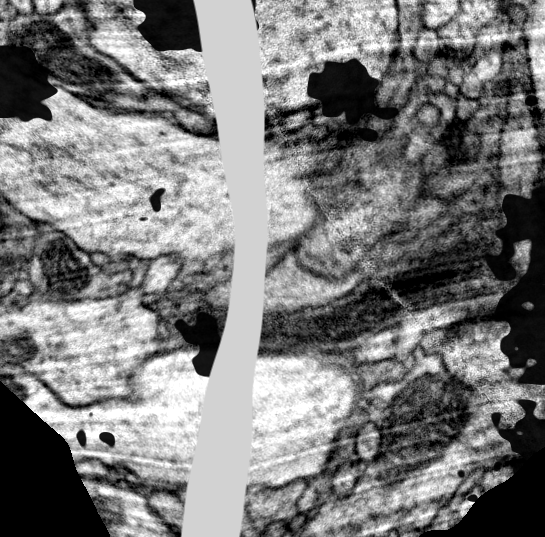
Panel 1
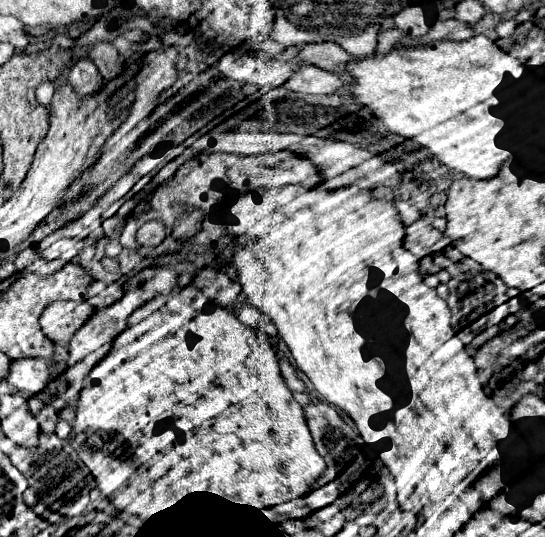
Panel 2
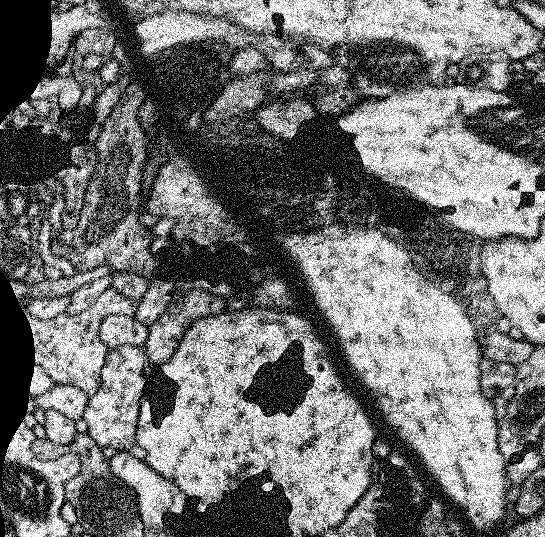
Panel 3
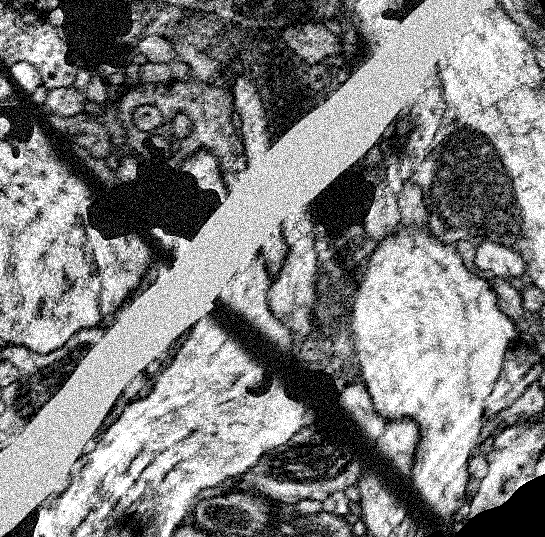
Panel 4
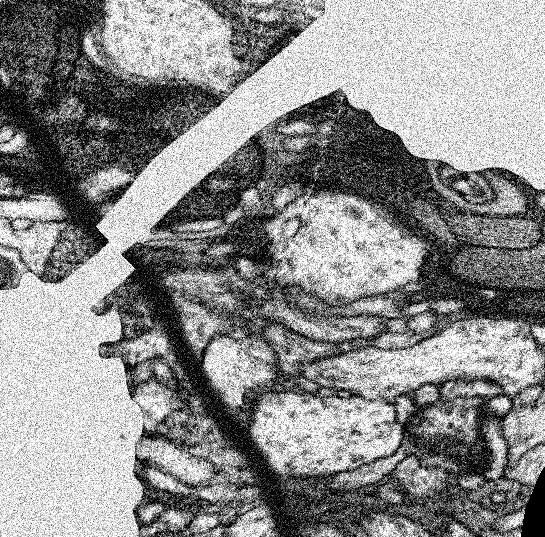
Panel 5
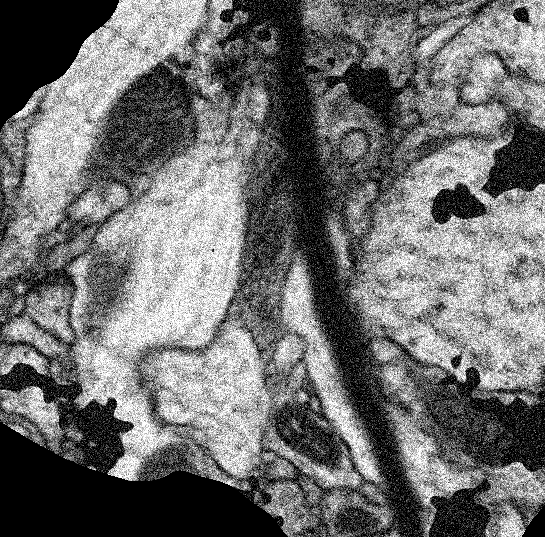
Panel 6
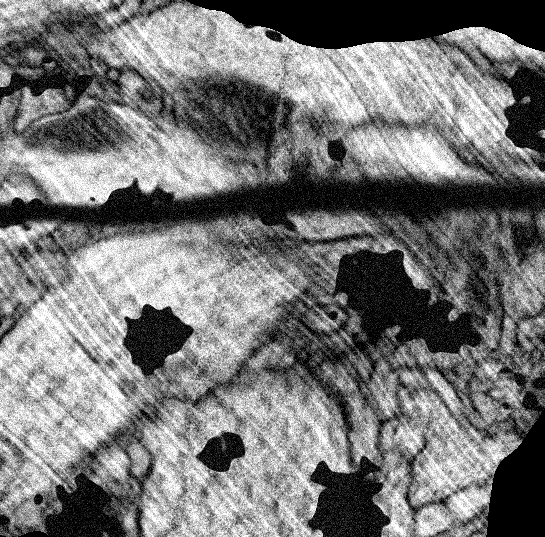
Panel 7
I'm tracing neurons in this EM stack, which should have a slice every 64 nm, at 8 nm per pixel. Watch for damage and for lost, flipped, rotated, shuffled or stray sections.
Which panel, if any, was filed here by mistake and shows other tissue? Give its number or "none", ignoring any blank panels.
5

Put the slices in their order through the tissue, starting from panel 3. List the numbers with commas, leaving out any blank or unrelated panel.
3, 7, 6, 4, 2, 1

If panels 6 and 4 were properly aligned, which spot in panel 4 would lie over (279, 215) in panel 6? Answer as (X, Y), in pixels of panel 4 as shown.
(323, 282)

